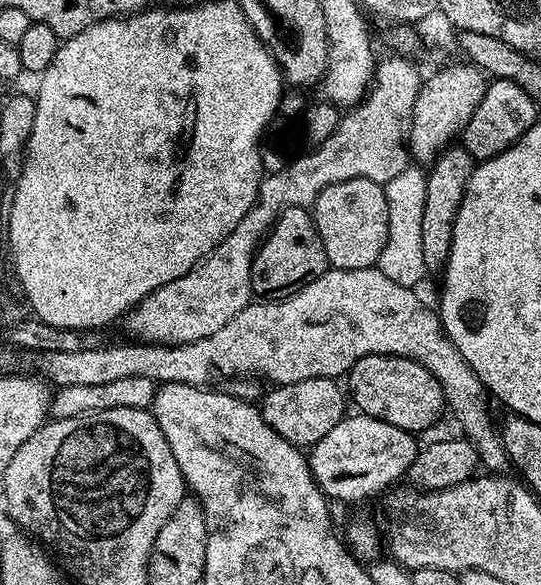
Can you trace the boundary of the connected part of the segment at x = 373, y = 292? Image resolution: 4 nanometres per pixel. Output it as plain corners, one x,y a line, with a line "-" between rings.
378,266
362,268
361,270
341,270
331,268
321,278
309,282
301,291
292,296
282,298
267,298
262,302
252,302
241,310
217,334
209,334
209,338
201,338
188,344
144,344
142,342
127,342
131,344
112,344
97,350
84,350
81,353
44,352
42,375
55,388
65,386
102,386
105,382
117,382
121,378
149,378
156,385
169,382
182,384
210,385
214,376
222,378
262,378
272,380
272,385
305,382
305,378
346,377
351,367
366,356
400,356
416,360
437,382
443,391
443,398
449,412
455,415
457,423
463,427
462,435
472,444
479,454
479,463
488,473
503,474
508,471
509,461
503,445
500,429
491,421
491,412
487,409
489,393
483,387
481,378
473,374
469,362
461,358
457,346
443,332
443,324
439,313
431,308
418,296
415,288
406,288
393,278
385,278

